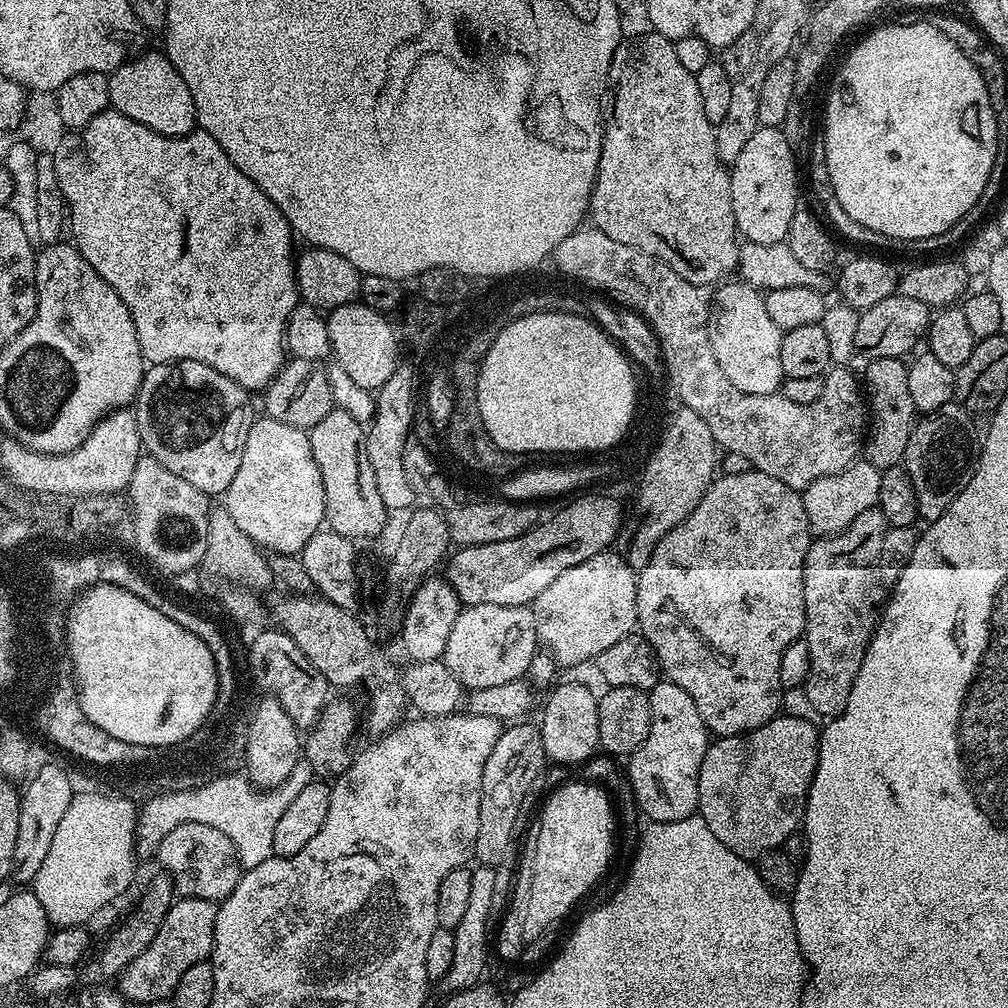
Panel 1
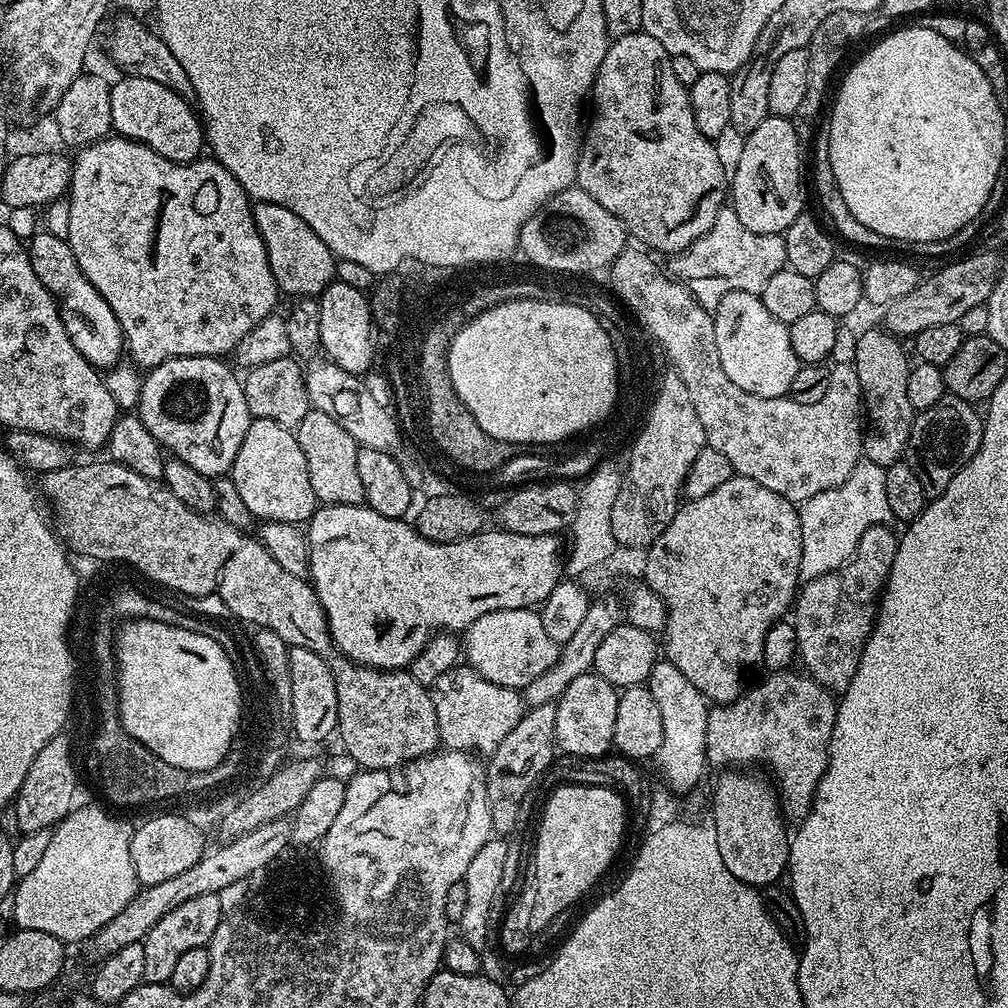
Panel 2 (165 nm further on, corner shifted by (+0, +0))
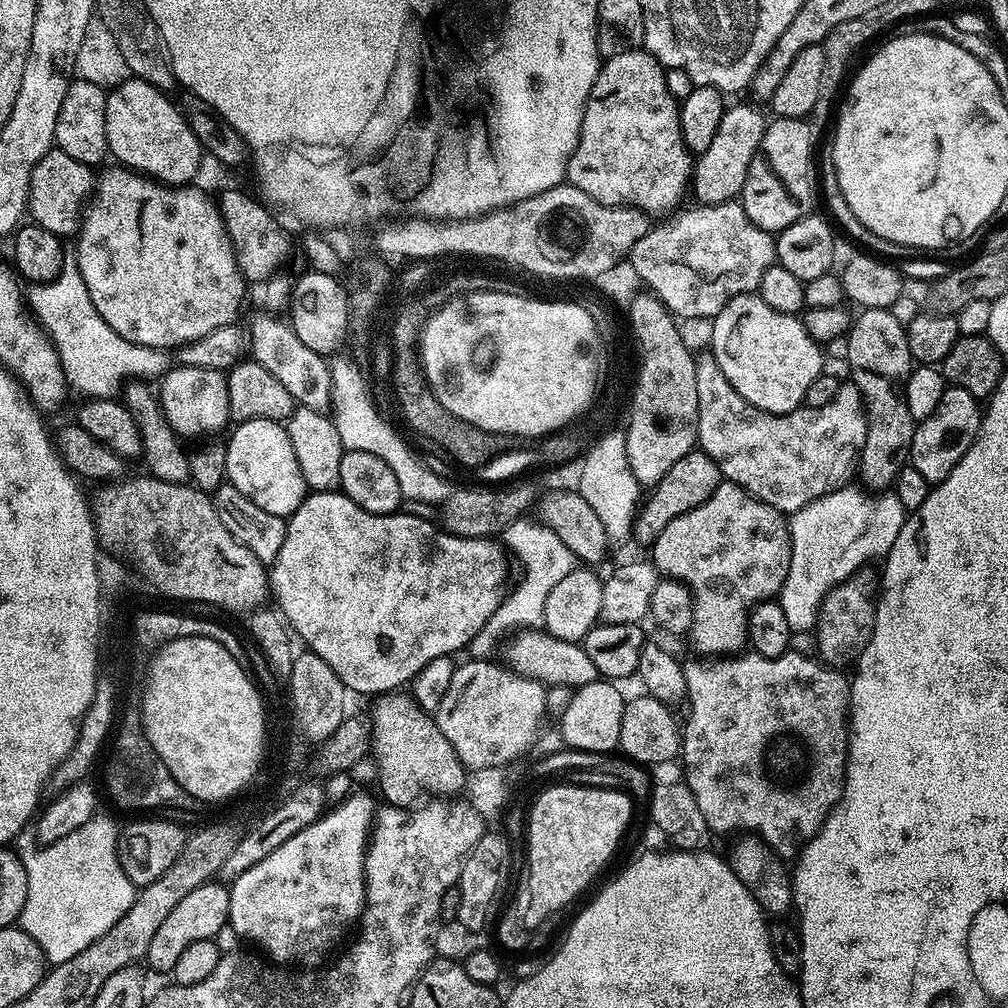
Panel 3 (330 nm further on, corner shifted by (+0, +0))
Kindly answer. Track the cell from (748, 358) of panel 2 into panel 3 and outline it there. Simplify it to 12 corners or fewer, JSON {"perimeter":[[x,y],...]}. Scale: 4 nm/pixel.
{"perimeter":[[758,294],[711,321],[711,359],[747,404],[801,407],[825,371],[796,314]]}

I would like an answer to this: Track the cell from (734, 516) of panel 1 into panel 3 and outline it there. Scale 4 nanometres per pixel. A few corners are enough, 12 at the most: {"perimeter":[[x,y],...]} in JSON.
{"perimeter":[[721,482],[650,546],[696,601],[704,652],[736,654],[779,593],[788,520]]}

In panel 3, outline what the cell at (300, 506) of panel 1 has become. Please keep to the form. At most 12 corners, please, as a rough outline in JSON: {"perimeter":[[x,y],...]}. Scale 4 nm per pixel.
{"perimeter":[[242,420],[226,440],[227,483],[291,516],[310,489],[287,427]]}

